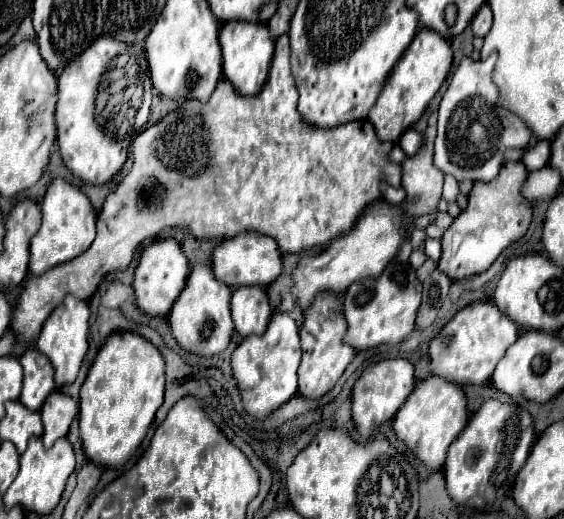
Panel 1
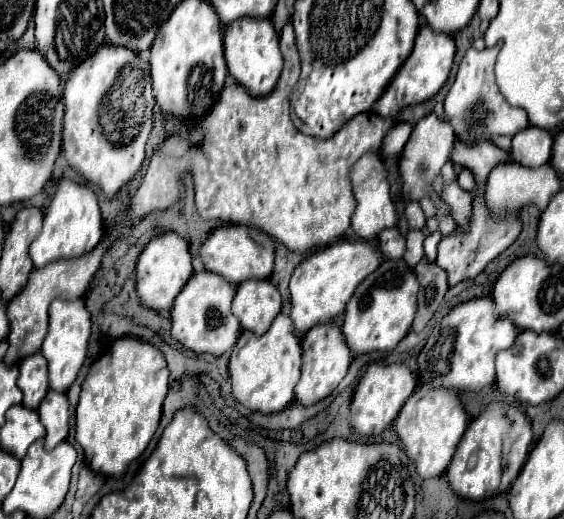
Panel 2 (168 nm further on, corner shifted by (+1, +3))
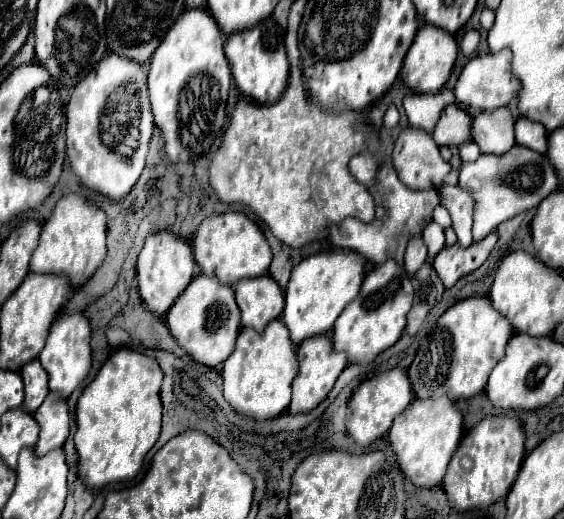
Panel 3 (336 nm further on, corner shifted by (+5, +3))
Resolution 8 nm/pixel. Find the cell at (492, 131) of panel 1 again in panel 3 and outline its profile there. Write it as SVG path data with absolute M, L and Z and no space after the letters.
M502 49L498 53L476 55L474 59L470 59L456 81L454 95L460 107L468 107L470 115L478 115L482 111L492 111L496 107L508 105L510 99L518 95L518 89L520 89L520 83L512 75L512 51Z

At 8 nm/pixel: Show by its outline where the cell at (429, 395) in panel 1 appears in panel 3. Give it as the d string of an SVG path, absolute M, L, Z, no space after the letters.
M448 397L440 399L416 399L402 415L394 419L388 441L398 457L398 465L404 475L416 487L436 487L446 475L446 467L462 439L462 413Z

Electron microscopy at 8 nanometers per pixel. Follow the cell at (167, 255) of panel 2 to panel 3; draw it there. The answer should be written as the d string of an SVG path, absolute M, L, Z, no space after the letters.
M170 231L152 233L144 243L144 247L138 255L138 265L136 265L138 293L140 293L142 301L146 303L146 307L154 315L166 315L168 309L178 299L178 295L192 281L194 267L196 267L196 261L192 255L192 247L186 241L182 241L178 235L174 235Z

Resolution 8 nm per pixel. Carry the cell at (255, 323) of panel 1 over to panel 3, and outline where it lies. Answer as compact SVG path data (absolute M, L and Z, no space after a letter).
M270 275L240 279L240 283L234 285L234 293L242 311L242 327L252 327L254 331L264 331L284 309L284 291Z

